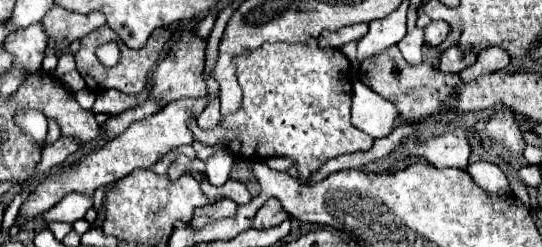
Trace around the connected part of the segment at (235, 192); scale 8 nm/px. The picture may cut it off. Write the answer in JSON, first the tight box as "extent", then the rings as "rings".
{"extent":[200,180,252,204],"rings":[[[202,180],[200,186],[202,186],[204,196],[208,196],[208,198],[228,198],[228,200],[234,200],[236,204],[246,204],[246,202],[252,200],[252,196],[246,190],[246,186],[240,184],[240,182],[234,182],[234,180],[232,182],[226,182],[220,188],[212,186],[208,180]]]}

